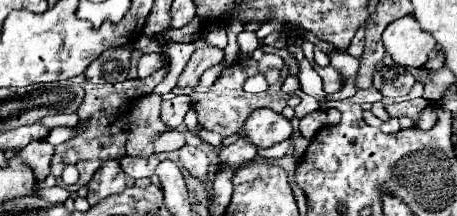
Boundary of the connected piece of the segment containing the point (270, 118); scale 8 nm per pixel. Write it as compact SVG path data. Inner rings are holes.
M259 108L247 118L247 124L243 126L243 130L245 130L245 136L255 146L269 148L277 142L291 138L293 122L271 108Z

